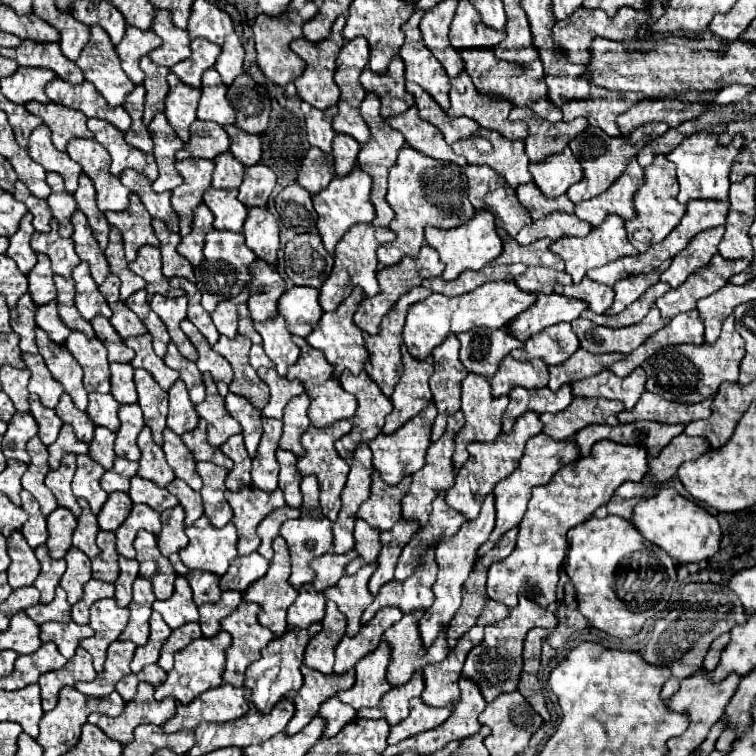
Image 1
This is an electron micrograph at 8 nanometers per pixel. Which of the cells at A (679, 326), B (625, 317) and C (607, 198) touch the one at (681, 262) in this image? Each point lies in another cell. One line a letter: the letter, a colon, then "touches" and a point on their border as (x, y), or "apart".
A: apart
B: touches (666, 282)
C: apart

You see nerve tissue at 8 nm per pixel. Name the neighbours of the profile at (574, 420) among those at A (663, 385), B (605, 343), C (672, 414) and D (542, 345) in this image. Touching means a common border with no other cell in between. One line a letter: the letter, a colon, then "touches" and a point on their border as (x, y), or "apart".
A: apart
B: apart
C: touches (617, 416)
D: apart

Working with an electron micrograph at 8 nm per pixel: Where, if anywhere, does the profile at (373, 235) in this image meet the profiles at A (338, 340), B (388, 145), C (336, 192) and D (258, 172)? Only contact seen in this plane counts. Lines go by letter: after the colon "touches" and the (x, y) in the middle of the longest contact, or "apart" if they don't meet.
A: touches (347, 296)
B: touches (378, 226)
C: touches (347, 230)
D: apart

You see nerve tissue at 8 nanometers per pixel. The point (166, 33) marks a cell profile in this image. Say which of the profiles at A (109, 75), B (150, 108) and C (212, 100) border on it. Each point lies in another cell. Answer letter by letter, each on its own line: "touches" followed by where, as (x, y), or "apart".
A: apart
B: touches (157, 64)
C: apart

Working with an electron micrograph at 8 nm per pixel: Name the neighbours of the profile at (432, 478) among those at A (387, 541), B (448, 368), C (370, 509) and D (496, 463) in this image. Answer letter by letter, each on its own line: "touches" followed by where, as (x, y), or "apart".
A: touches (412, 519)
B: touches (446, 425)
C: touches (405, 495)
D: touches (453, 483)

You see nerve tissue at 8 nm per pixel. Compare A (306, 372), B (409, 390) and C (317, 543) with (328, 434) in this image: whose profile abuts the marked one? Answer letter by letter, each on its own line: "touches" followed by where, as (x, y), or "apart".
A: touches (329, 424)
B: apart
C: touches (318, 496)

